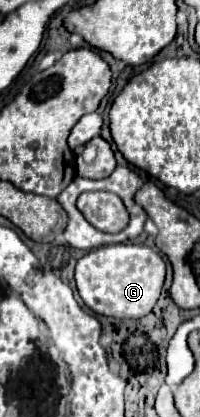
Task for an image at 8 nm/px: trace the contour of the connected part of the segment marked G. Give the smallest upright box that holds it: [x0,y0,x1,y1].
[75,245,165,319]

